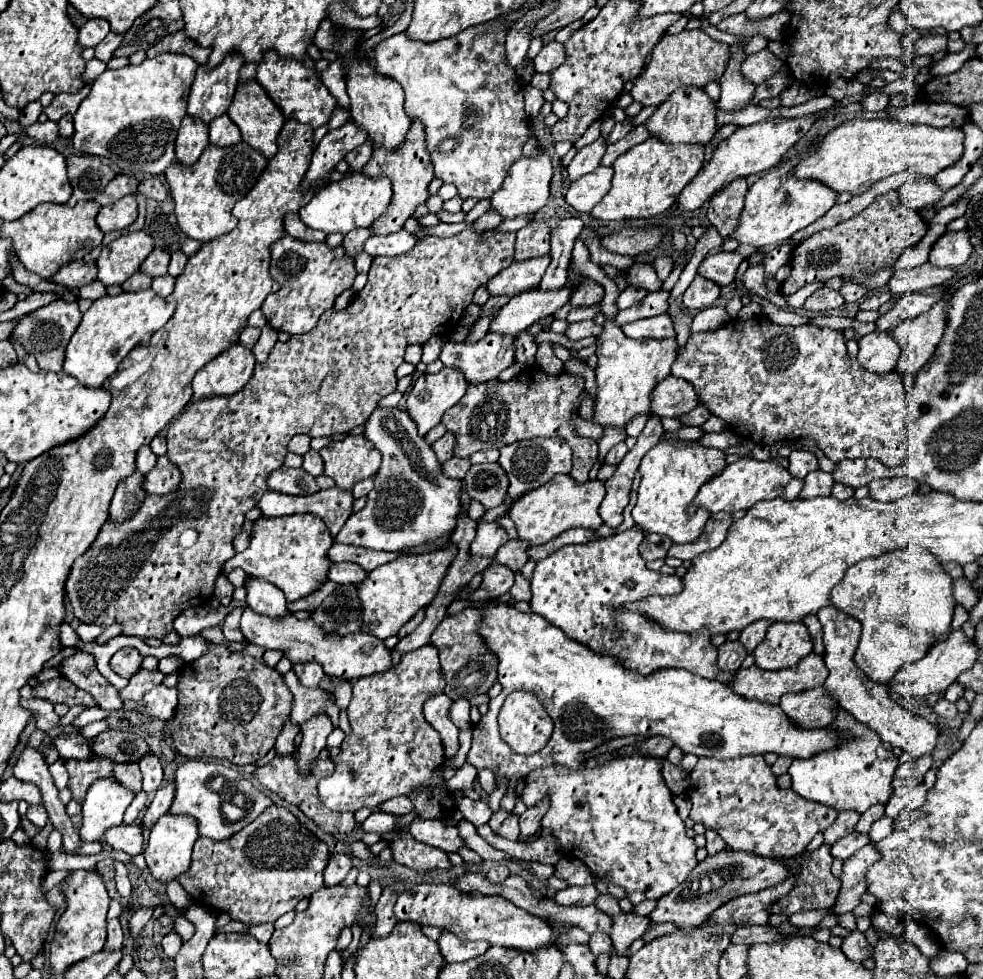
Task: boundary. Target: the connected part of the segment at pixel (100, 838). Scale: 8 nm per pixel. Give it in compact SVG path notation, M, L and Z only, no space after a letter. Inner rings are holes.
M114 779L96 781L86 795L82 805L82 827L80 839L82 841L98 841L104 849L108 849L104 841L104 831L122 823L122 815L126 807L132 803L134 795L124 789L122 783Z

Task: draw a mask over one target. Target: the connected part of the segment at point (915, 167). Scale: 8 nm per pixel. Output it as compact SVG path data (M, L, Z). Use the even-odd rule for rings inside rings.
M854 119L854 121L846 121L842 125L838 125L836 129L832 129L826 137L824 143L818 151L814 151L808 159L804 159L796 169L796 177L806 177L806 179L818 179L824 181L830 189L834 189L836 193L852 193L852 195L860 195L864 191L868 191L876 181L900 173L900 171L910 171L910 173L918 173L918 175L926 175L926 177L934 177L936 173L940 173L942 169L954 165L964 153L964 131L960 127L944 127L944 129L936 129L930 125L916 125L916 123L906 123L906 121L892 121L892 119Z

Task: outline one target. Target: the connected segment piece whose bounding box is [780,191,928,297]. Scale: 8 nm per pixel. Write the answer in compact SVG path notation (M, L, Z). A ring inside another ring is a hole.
M896 191L880 195L856 217L838 223L832 229L824 229L798 245L792 251L792 271L784 283L780 283L780 293L788 297L814 281L828 281L832 277L846 277L854 273L876 273L892 267L908 247L916 245L926 235L926 231L928 223L918 211L904 211Z

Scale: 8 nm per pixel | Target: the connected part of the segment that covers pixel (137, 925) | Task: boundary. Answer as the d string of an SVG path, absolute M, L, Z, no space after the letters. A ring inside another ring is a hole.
M142 907L142 909L130 919L130 933L132 933L132 937L134 937L136 947L138 947L138 933L140 933L140 929L150 921L152 913L154 913L152 907Z

